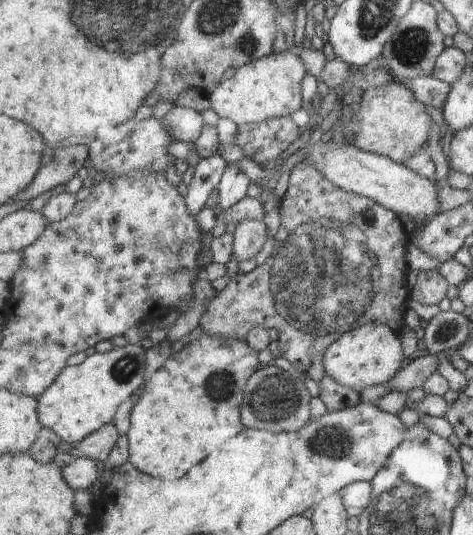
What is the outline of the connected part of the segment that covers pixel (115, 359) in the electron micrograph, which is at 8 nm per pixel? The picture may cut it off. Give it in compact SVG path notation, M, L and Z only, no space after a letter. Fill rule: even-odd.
M129 343L122 348L117 346L113 351L107 353L98 352L89 356L82 364L65 369L61 377L56 379L56 382L39 398L38 411L45 431L52 430L67 443L76 445L99 431L104 425L113 422L120 413L120 407L146 387L147 350L140 343Z

